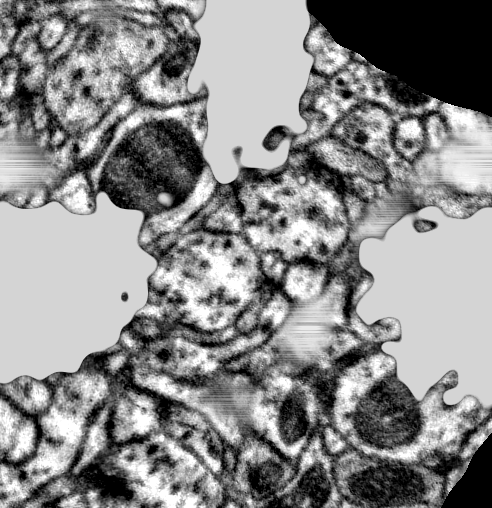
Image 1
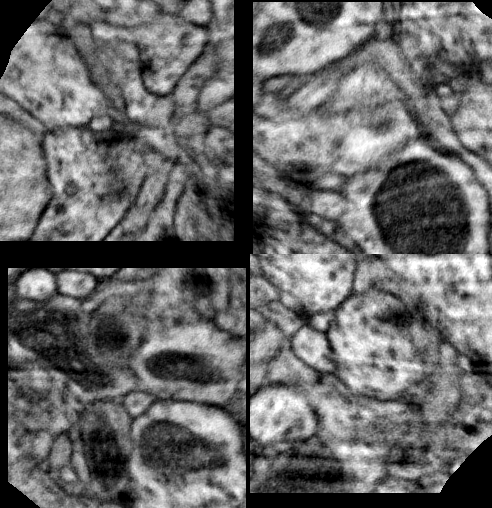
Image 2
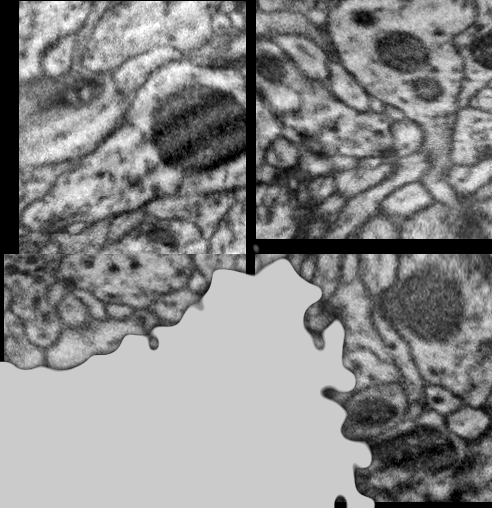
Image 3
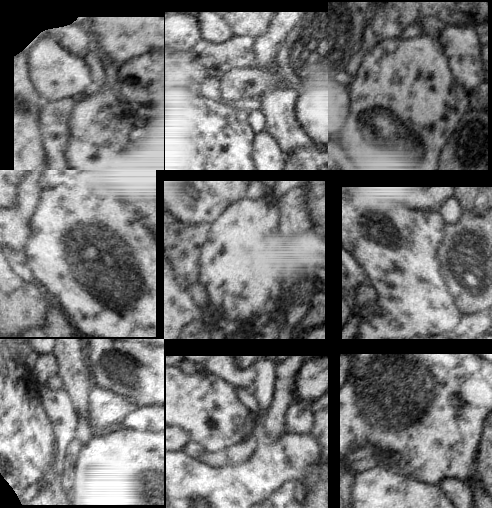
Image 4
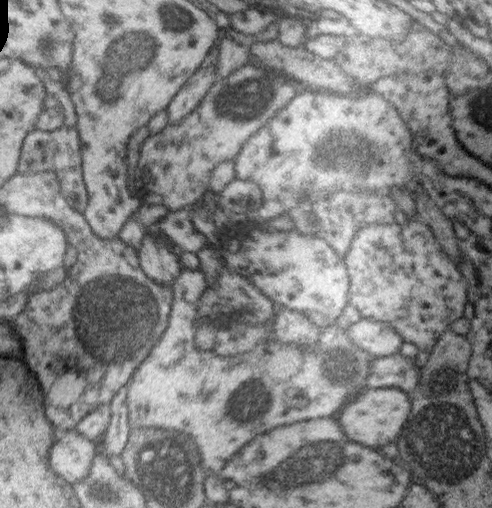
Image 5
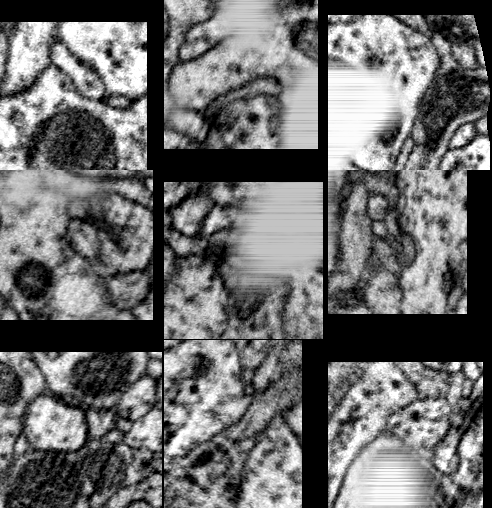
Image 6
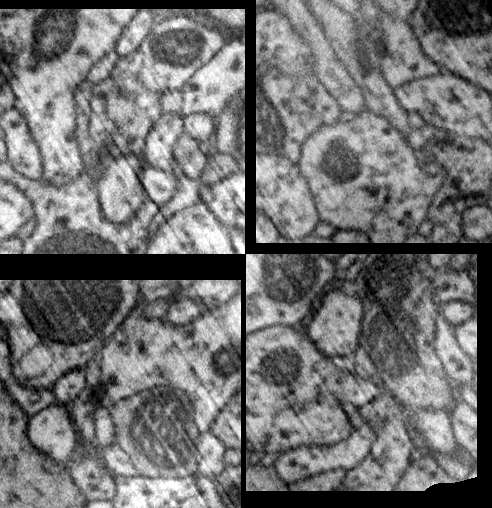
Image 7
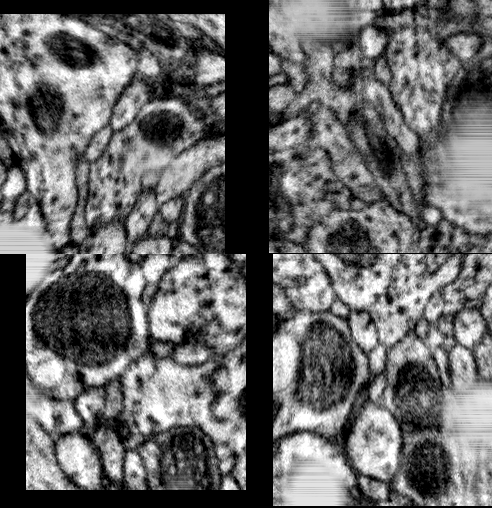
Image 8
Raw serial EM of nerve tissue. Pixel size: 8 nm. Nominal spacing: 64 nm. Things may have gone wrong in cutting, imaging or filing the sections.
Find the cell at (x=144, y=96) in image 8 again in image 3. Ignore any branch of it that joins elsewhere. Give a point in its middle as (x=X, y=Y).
(x=344, y=88)

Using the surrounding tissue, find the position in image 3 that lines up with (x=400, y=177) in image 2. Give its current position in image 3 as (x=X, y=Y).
(x=234, y=112)

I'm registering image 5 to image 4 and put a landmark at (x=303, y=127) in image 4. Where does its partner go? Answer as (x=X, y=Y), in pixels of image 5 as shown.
(x=375, y=387)

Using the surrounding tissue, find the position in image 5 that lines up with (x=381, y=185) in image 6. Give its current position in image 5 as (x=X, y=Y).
(x=267, y=24)

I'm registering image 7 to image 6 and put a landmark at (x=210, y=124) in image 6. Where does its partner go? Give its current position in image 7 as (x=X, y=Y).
(x=105, y=153)

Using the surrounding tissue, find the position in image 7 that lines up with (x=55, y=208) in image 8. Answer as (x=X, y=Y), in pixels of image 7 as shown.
(x=47, y=130)

